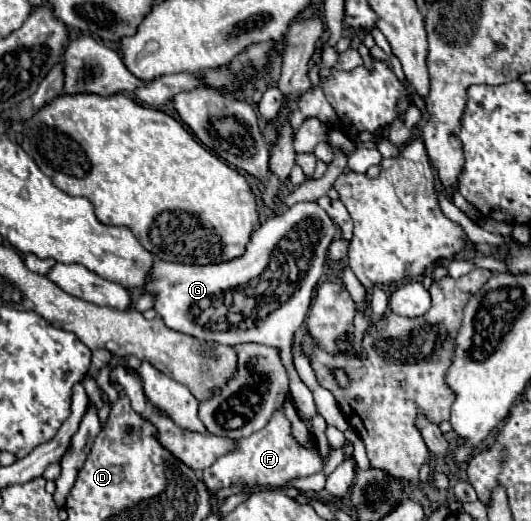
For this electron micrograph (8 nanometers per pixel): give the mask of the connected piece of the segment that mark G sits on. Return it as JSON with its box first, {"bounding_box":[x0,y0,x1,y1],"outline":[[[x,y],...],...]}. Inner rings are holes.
{"bounding_box":[145,201,337,420],"outline":[[[313,201],[295,203],[281,215],[267,217],[251,233],[247,249],[241,257],[219,265],[183,265],[157,259],[153,277],[145,289],[155,293],[155,309],[165,325],[175,331],[221,345],[259,343],[285,351],[287,360],[283,360],[283,364],[290,379],[291,398],[304,416],[311,420],[318,413],[311,391],[301,381],[292,362],[291,345],[293,333],[301,327],[311,307],[313,291],[323,275],[325,251],[335,239],[335,233],[337,227],[325,209]],[[271,255],[275,271],[265,281],[263,273],[271,263]],[[239,285],[249,285],[249,295],[245,295]],[[263,287],[267,287],[267,305],[263,301]],[[261,315],[267,319],[261,319]]]}

